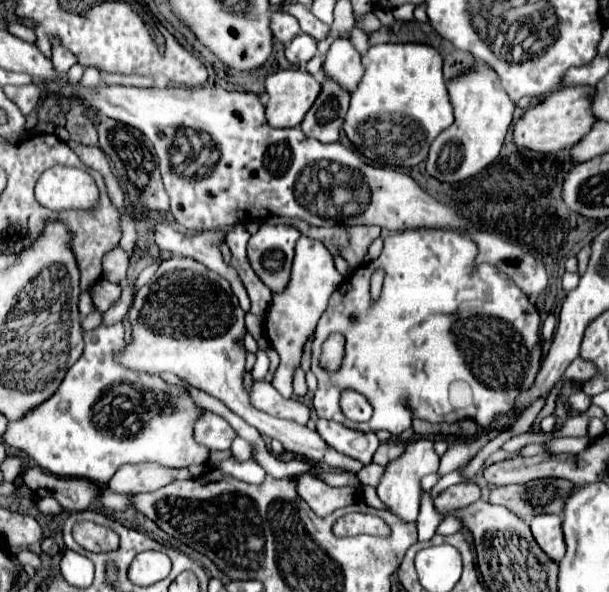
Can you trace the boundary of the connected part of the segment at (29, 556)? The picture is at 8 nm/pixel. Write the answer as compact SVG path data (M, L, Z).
M23 549L23 551L19 551L17 555L17 561L21 563L21 565L31 565L33 569L39 569L43 563L41 563L41 557L37 555L37 553L33 553L31 549Z

